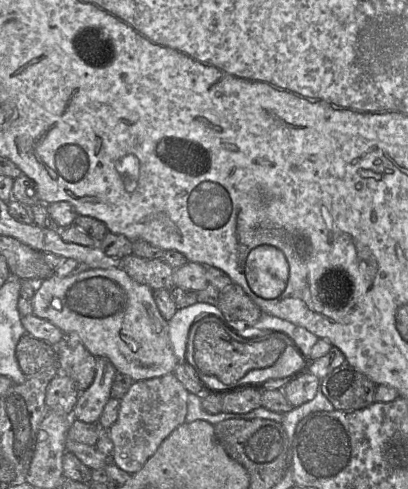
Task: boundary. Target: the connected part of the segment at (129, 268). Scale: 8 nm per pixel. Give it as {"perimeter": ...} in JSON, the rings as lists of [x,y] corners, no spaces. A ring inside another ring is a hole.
{"perimeter":[[[131,254],[120,260],[120,268],[138,283],[148,285],[153,290],[172,289],[175,268],[163,259],[148,259]]]}

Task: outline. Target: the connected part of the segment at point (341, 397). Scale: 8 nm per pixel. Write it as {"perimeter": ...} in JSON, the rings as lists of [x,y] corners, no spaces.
{"perimeter":[[[346,362],[320,380],[320,391],[338,411],[357,411],[371,405],[376,386]]]}

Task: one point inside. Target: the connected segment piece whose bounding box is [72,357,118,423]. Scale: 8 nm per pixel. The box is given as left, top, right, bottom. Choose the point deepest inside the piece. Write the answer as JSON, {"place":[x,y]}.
{"place":[91,402]}

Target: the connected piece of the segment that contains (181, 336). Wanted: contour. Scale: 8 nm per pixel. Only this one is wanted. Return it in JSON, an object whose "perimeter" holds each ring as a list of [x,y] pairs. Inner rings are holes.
{"perimeter":[[[197,302],[178,309],[169,320],[169,337],[173,352],[180,364],[186,364],[186,351],[189,331],[192,324],[201,314],[213,314],[220,320],[226,320],[223,313],[215,305]]]}

